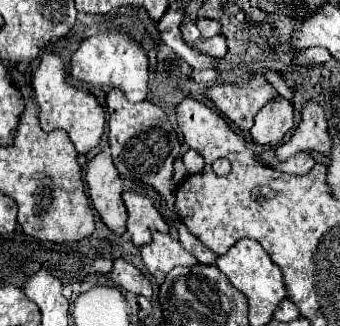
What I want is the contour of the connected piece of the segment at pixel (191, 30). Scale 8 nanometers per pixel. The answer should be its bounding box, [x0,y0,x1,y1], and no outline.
[181,19,203,43]

